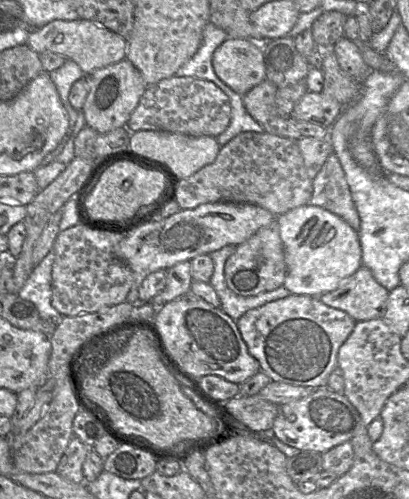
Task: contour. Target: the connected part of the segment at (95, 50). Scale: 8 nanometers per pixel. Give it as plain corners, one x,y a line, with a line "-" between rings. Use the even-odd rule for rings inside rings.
86,19
54,20
29,34
26,45
38,54
52,52
75,61
85,75
127,57
127,41
105,26

